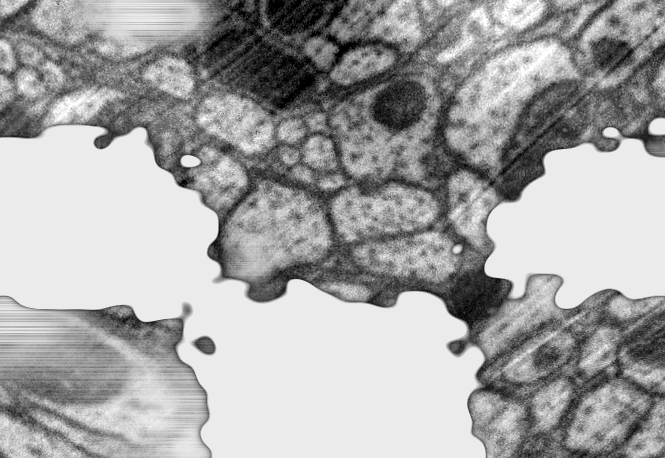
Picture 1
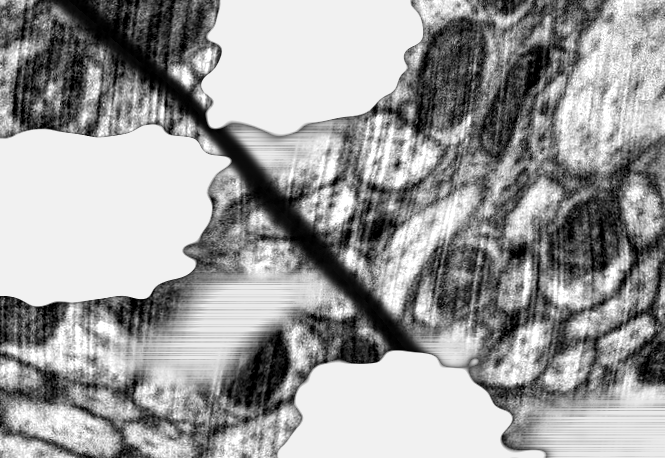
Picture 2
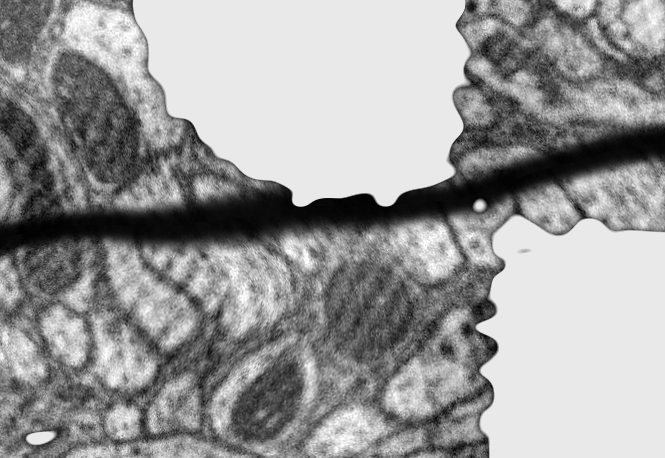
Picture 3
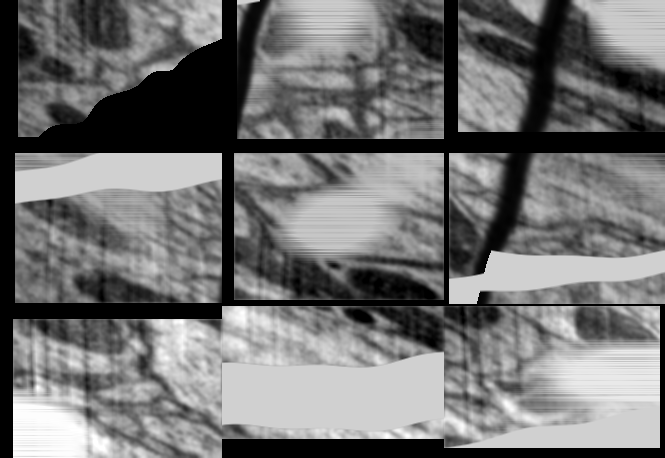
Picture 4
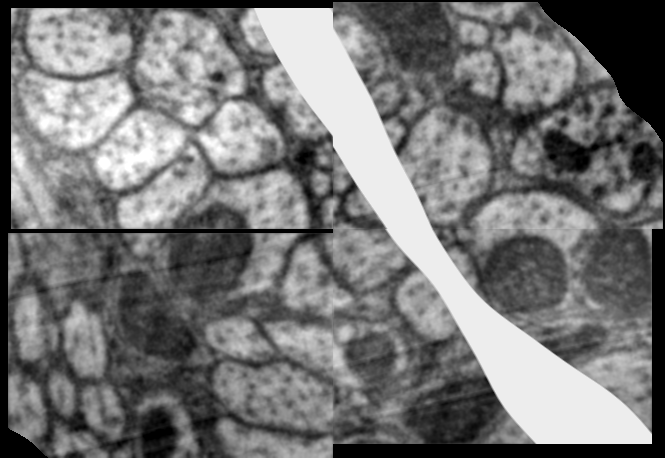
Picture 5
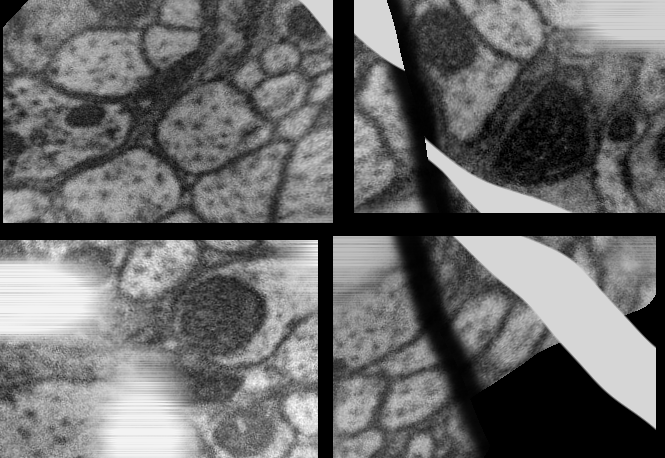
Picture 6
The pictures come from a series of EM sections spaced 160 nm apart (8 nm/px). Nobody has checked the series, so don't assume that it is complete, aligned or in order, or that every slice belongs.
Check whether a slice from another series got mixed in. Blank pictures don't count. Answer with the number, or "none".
4

